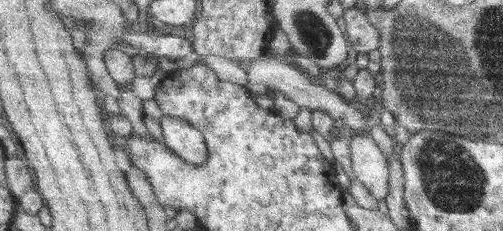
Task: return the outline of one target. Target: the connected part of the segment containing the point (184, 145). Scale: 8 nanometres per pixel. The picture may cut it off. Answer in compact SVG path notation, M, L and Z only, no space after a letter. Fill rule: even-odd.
M163 115L161 128L165 143L185 161L203 165L209 157L203 133L179 117Z

